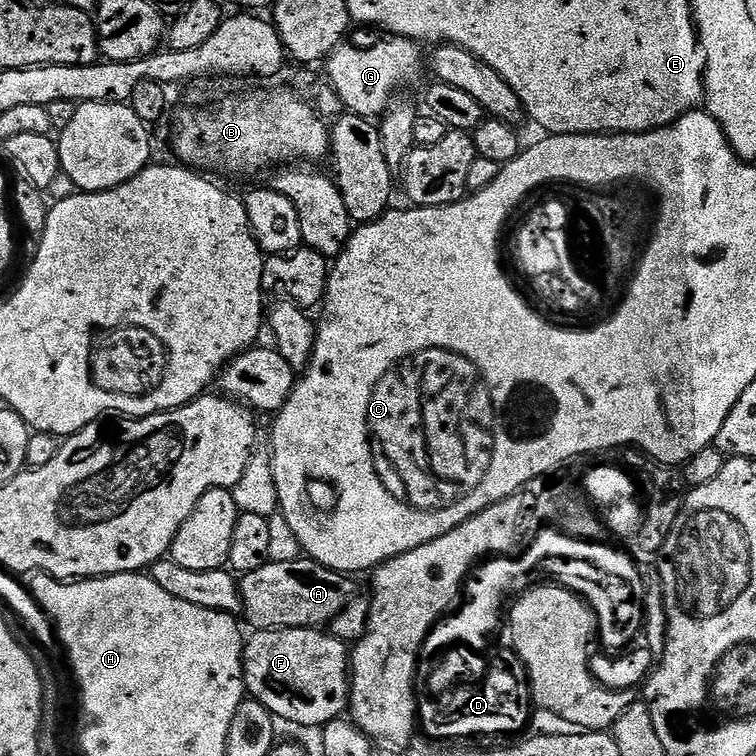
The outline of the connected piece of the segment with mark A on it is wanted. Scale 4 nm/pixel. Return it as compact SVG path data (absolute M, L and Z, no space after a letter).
M301 558L294 562L270 562L262 570L245 572L239 577L240 597L244 603L242 616L249 620L256 630L266 628L316 628L323 629L331 625L341 611L353 600L358 590L351 584L343 572L335 572L311 558Z

